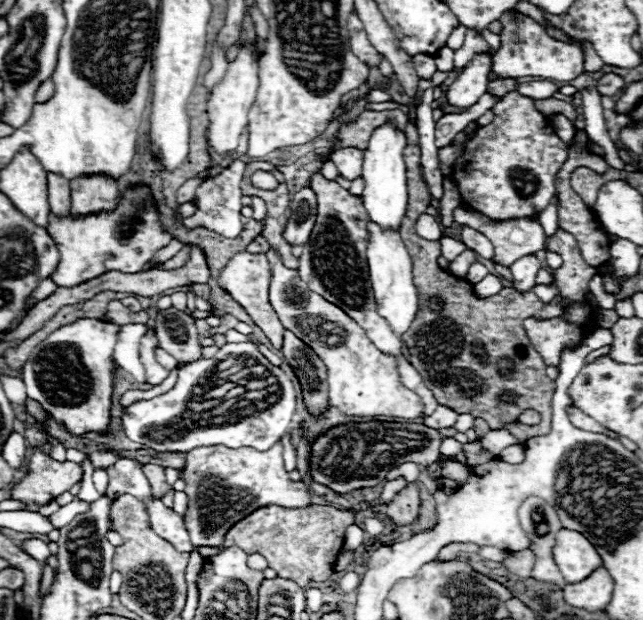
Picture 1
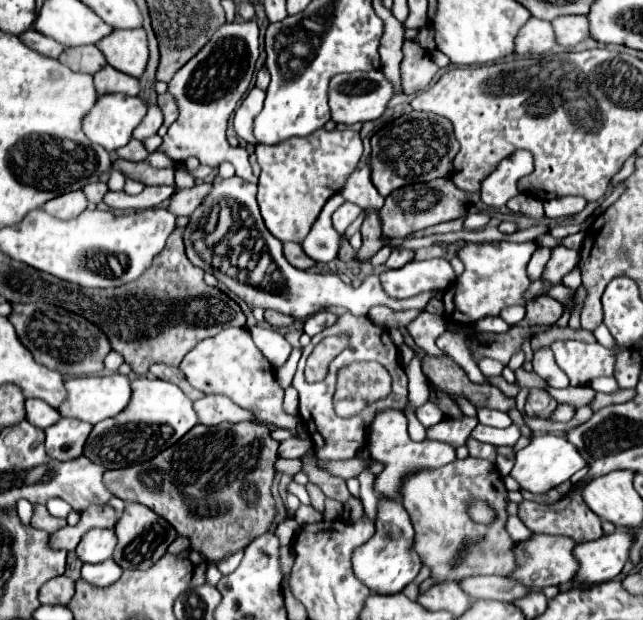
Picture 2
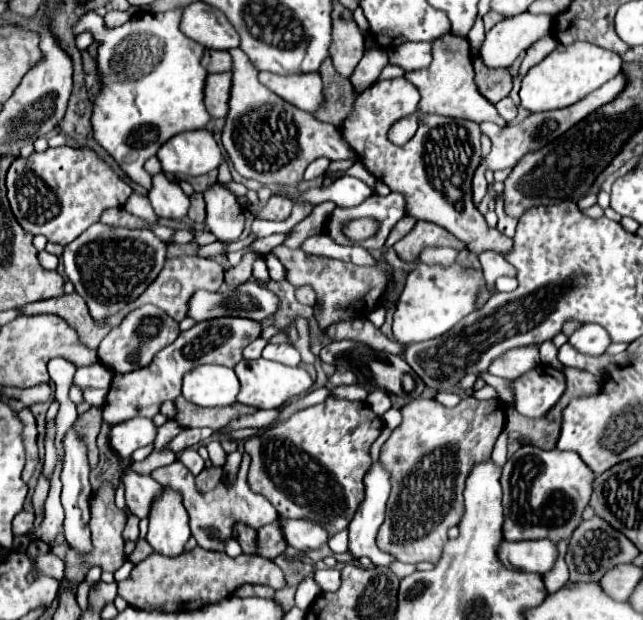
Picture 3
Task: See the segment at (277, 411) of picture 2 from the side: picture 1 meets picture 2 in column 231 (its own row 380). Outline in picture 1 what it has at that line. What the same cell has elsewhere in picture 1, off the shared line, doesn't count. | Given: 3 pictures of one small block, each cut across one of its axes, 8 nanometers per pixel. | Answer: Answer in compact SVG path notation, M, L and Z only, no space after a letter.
M268 250L266 256L272 266L272 308L278 314L282 326L298 334L298 338L302 338L302 342L306 342L324 360L328 368L332 406L342 414L354 418L420 418L424 404L418 394L400 384L394 358L382 354L348 314L344 314L338 306L326 302L322 296L314 294L306 282L300 280L296 270L290 270L280 262L274 250Z

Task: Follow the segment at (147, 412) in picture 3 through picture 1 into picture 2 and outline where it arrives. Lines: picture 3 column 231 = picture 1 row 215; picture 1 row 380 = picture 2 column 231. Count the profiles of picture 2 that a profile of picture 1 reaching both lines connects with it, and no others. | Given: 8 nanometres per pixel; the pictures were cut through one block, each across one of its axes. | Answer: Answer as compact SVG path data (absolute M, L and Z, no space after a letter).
M204 396L202 400L194 402L194 410L198 414L198 424L204 426L218 426L220 422L254 422L254 414L242 410L226 396Z

